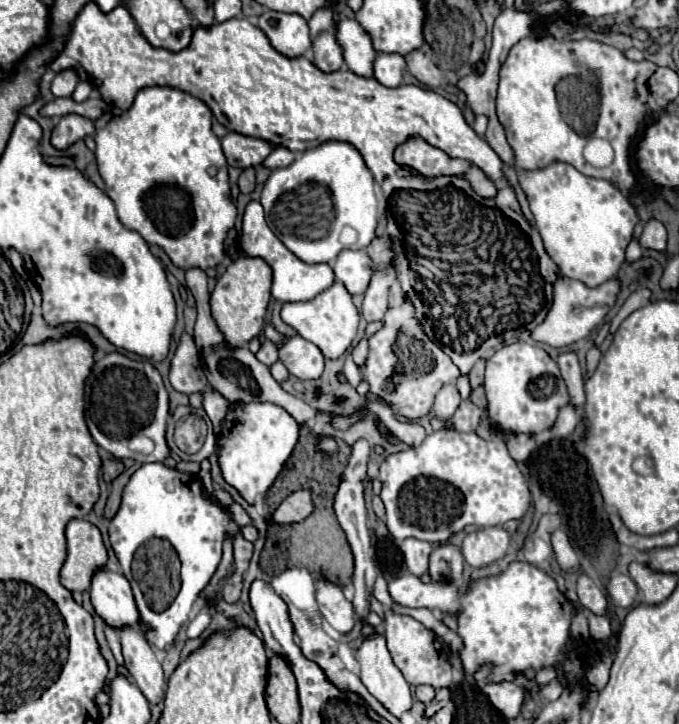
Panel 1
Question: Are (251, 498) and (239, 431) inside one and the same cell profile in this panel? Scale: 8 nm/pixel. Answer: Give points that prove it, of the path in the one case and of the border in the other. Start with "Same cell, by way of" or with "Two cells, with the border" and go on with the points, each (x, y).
Same cell, by way of (251, 463)

